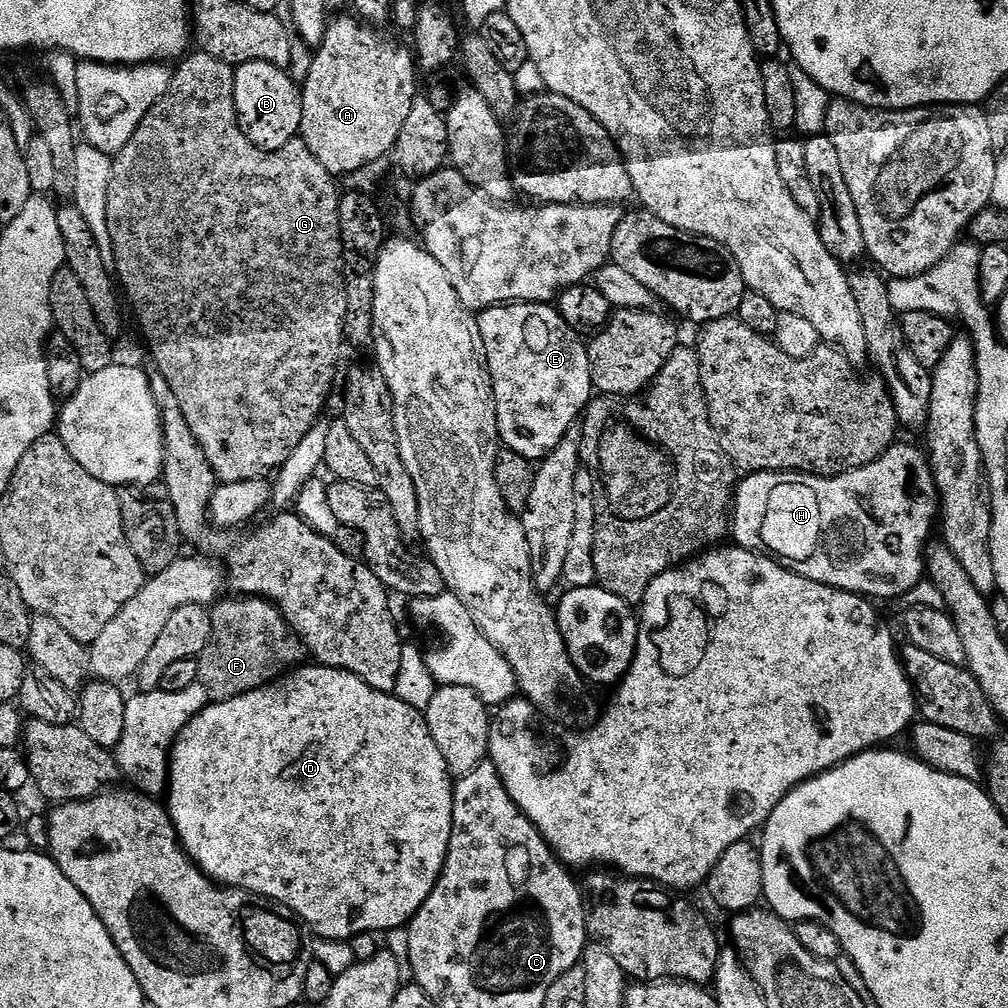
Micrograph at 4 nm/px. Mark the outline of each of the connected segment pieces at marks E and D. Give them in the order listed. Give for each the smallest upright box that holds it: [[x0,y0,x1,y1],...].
[[479,304,594,462],[166,666,454,941]]

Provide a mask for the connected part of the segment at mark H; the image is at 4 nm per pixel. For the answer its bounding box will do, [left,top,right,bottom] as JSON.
[730,443,941,601]

